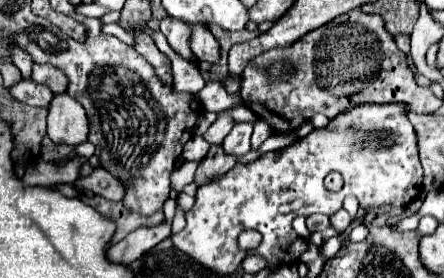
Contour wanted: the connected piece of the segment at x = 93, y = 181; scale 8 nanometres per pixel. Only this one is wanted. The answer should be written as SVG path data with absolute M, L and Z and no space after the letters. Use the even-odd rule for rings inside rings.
M96 166L90 176L80 178L76 182L76 186L80 190L92 190L94 194L104 196L106 200L114 200L114 202L120 202L124 196L124 188L122 188L120 180L116 180L112 174L108 174L102 166Z

